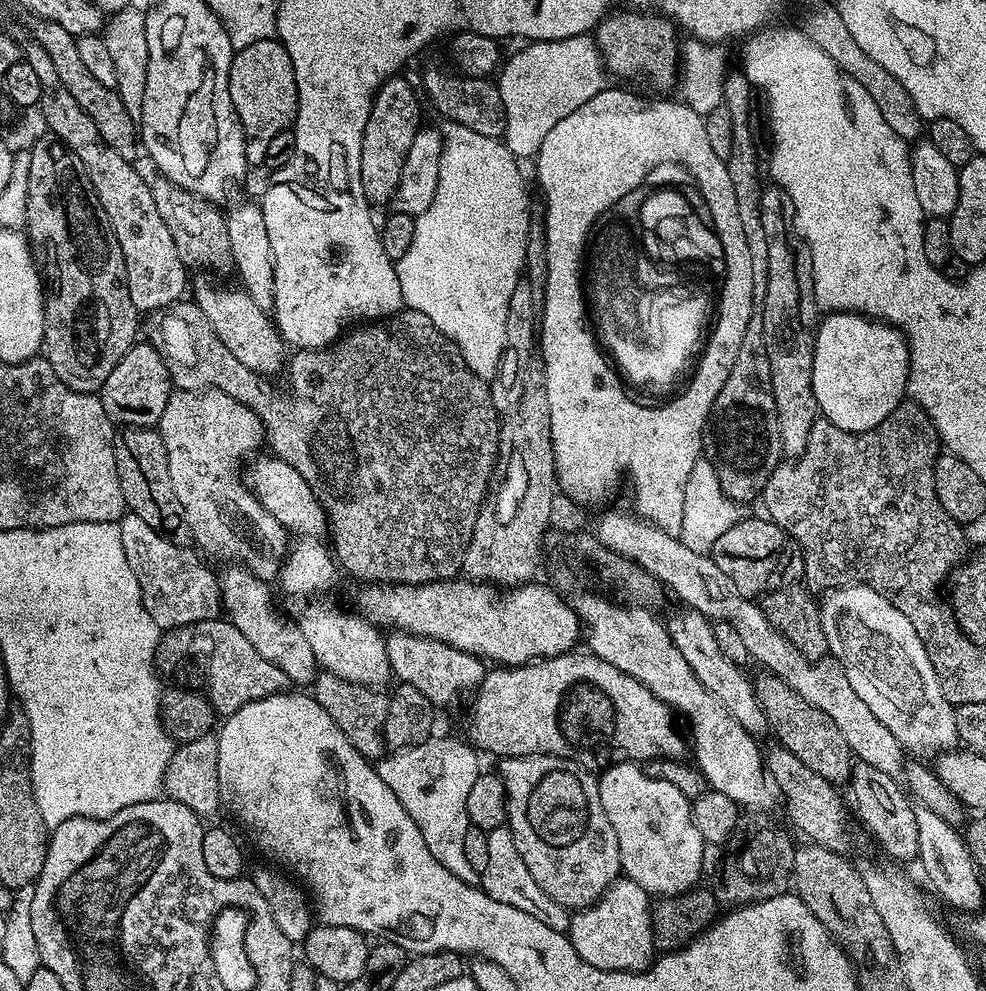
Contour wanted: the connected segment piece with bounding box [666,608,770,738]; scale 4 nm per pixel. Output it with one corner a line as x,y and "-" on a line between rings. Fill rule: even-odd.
680,608
676,614
670,618
667,617
666,627
674,642
686,660
687,665
694,670
695,677
702,682
706,690
712,694
730,712
735,721
739,722
744,730
750,733
754,738
769,731
768,719
757,700
755,683
743,673
743,667
734,662
730,662
722,650
718,647
717,639
714,638
711,621
689,608

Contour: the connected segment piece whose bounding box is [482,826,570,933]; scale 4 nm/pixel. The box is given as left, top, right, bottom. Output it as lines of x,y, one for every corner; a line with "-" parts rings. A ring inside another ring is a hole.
506,826
496,828
488,833
488,841
490,858
487,859
486,870
482,873
484,892
498,902
506,902
506,906
518,906
518,910
526,910
526,914
538,918
538,922
546,922
550,930
567,933
570,923
569,909
554,902
554,898
550,898
550,894
546,894
546,890
542,890
538,882
534,882
530,870
526,870
526,862
522,862
522,854
518,854
518,846
514,846
512,831

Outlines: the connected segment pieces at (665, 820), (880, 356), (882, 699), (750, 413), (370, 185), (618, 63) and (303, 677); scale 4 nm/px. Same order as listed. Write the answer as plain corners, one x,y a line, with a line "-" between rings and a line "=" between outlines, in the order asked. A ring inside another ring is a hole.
621,762
599,773
600,797
602,810
606,810
606,818
610,818
610,826
614,826
614,834
618,838
620,866
623,875
629,880
638,882
650,894
657,897
677,896
690,892
701,883
700,876
705,875
703,868
703,850
705,846
698,826
692,817
692,801
682,794
670,782
658,782
658,778
650,778
643,767
636,762
=
834,312
825,315
817,323
814,342
812,389
819,415
825,420
834,422
838,430
847,432
874,430
874,426
886,422
886,418
890,418
890,414
896,412
899,404
905,403
909,366
908,341
900,329
871,316
862,316
859,312
=
868,584
835,588
824,592
822,599
818,604
820,625
831,659
841,664
858,698
898,738
905,753
917,752
917,757
932,758
955,749
956,708
942,694
938,674
934,674
926,646
907,612
898,610
=
752,324
752,332
746,332
742,337
742,346
738,346
738,354
734,357
734,370
730,370
730,378
726,378
726,386
722,386
722,390
718,390
718,398
712,407
712,413
708,415
708,427
704,430
704,443
702,452
710,461
713,468
718,474
718,482
722,486
722,490
728,496
729,500
743,502
743,500
752,500
763,493
766,482
770,478
770,474
774,474
774,470
782,462
782,438
780,437
780,423
778,422
778,406
774,406
774,390
770,382
770,357
766,355
766,338
760,328
756,328
756,324
=
397,74
387,80
372,97
370,118
362,134
362,190
369,205
384,204
396,195
396,187
402,178
402,166
406,154
410,154
410,142
414,142
422,127
420,100
408,80
=
614,12
605,15
594,29
596,47
600,49
605,69
611,75
612,72
616,76
648,75
660,84
675,85
678,80
678,40
676,44
677,29
673,21
660,14
643,16
640,12
=
232,562
227,565
228,569
219,573
220,598
223,611
227,619
231,620
242,634
246,634
246,639
250,641
250,646
266,658
266,662
274,662
282,674
296,686
308,686
318,675
318,665
314,658
314,649
310,647
310,641
306,639
306,634
302,634
299,623
284,616
276,609
276,604
272,601
272,592
269,581
260,580
249,568
242,568
239,564

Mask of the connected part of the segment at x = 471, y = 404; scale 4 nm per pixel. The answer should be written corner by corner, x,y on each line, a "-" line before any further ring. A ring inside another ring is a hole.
177,302
171,304
169,308
157,308
155,312
147,313
147,343
152,344
154,350
158,350
158,354
162,354
168,372
172,376
173,385
177,389
198,392
216,388
230,398
250,406
260,415
266,429
266,444
271,455
294,466
294,470
298,470
298,474
302,474
302,478
310,482
310,490
314,490
314,494
320,499
320,505
328,515
328,527
333,544
331,547
343,571
345,568
360,580
359,582
370,584
432,584
436,580
451,580
461,571
466,546
470,546
476,519
494,480
494,469
497,467
500,454
502,420
492,401
489,381
483,380
478,374
474,374
474,370
466,366
466,358
462,358
459,346
448,340
424,312
401,310
383,322
368,322
363,326
353,327
345,331
340,339
331,345
330,350
297,351
293,360
291,357
290,367
286,372
288,392
283,392
280,388
271,388
268,385
271,383
259,372
250,370
250,366
242,366
242,362
238,362
238,358
234,358
234,354
230,354
230,350
222,346
222,338
214,334
214,326
210,326
206,314
202,314
200,307
194,302
184,303

